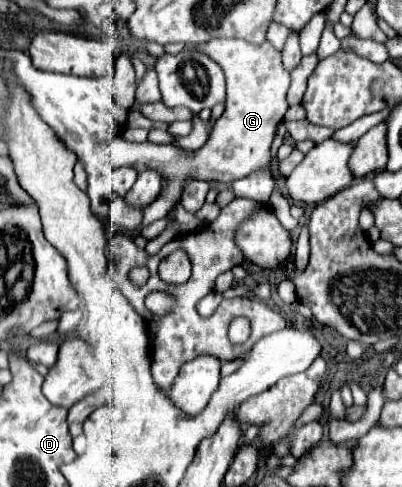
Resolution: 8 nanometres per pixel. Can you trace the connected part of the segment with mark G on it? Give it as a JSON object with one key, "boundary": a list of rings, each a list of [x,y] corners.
{"boundary":[[[217,38],[205,44],[195,44],[189,48],[207,54],[225,72],[227,108],[225,114],[215,122],[215,128],[207,144],[195,152],[181,150],[179,146],[157,146],[151,142],[133,144],[123,138],[115,138],[113,142],[115,166],[133,166],[139,172],[155,170],[161,174],[163,194],[153,202],[153,206],[149,206],[149,210],[145,210],[143,226],[169,214],[173,204],[179,202],[179,194],[187,178],[231,184],[233,180],[245,178],[261,170],[273,174],[271,142],[275,138],[277,124],[283,120],[287,112],[285,94],[289,90],[289,72],[283,66],[281,52],[277,52],[269,42],[255,46],[245,40],[225,40],[225,38]]]}

